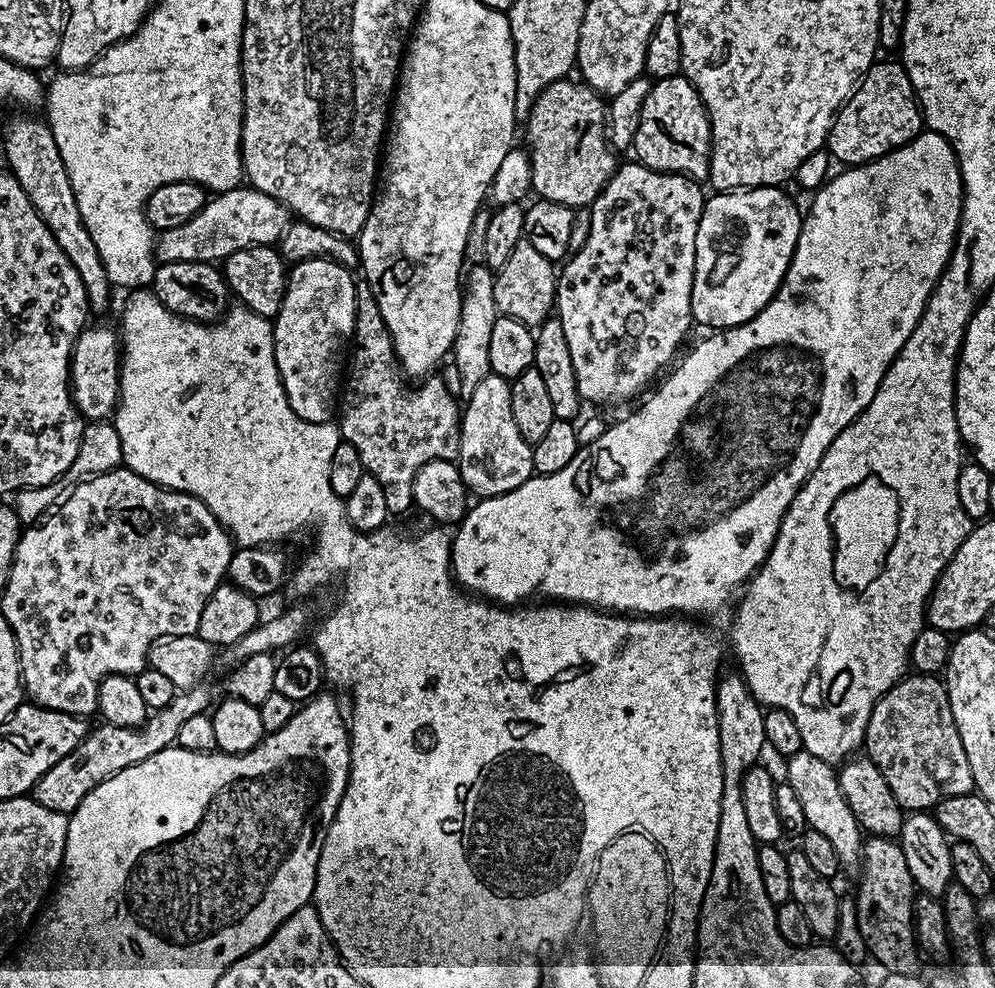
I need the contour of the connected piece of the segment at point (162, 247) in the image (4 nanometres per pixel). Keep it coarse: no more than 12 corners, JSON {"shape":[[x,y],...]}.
{"shape":[[237,186],[155,237],[160,264],[275,245],[290,211]]}

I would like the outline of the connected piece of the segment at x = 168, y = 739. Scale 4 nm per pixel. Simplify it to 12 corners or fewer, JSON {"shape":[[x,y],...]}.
{"shape":[[201,682],[143,727],[98,723],[30,793],[75,812],[114,774],[173,747],[213,707]]}

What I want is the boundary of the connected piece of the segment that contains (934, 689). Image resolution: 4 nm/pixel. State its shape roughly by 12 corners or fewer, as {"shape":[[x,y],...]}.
{"shape":[[939,675],[874,706],[863,747],[904,810],[973,791]]}

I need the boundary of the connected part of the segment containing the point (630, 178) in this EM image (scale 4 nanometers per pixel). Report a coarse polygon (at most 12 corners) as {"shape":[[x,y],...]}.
{"shape":[[621,163],[559,269],[581,401],[634,399],[694,324],[706,192]]}

